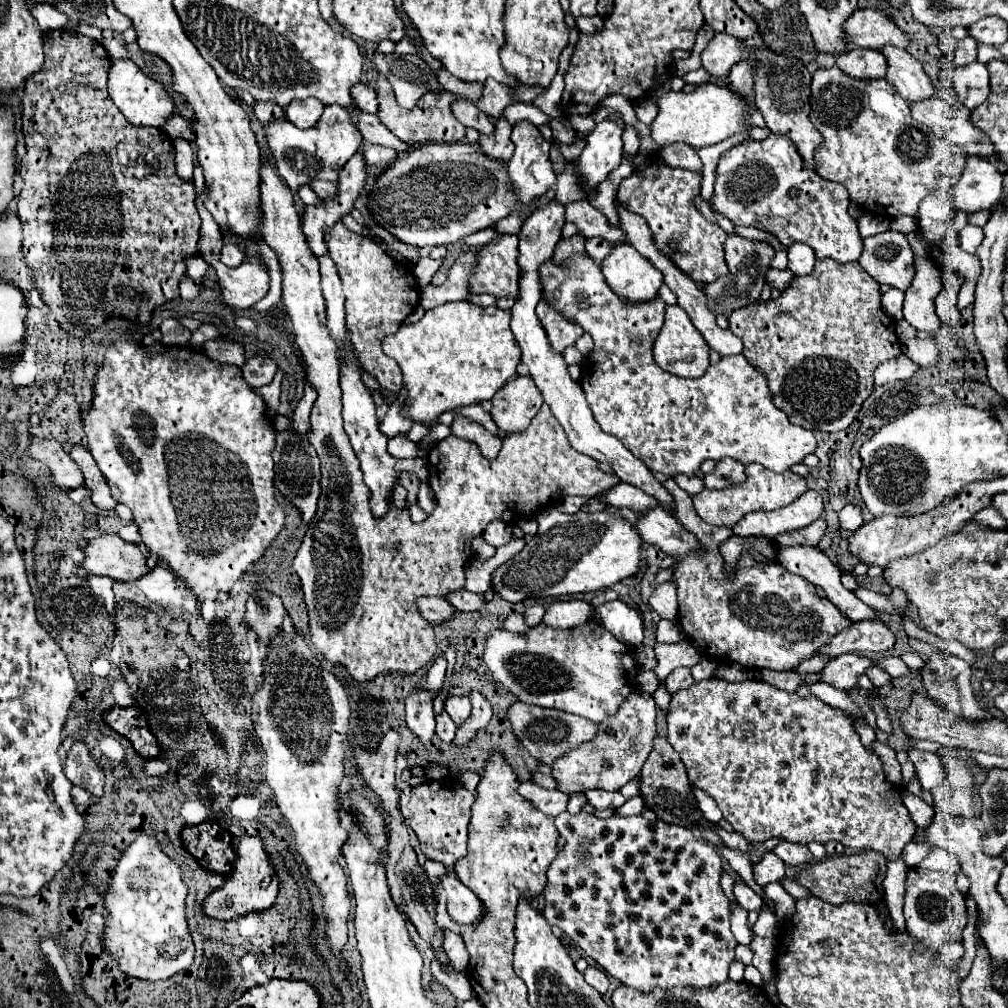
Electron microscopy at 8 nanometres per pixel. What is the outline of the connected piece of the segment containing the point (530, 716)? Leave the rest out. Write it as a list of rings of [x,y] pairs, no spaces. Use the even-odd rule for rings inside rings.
[[[512,703],[508,709],[508,721],[512,725],[514,735],[522,743],[522,747],[536,759],[546,765],[554,763],[554,757],[564,755],[566,751],[574,749],[578,743],[584,743],[586,739],[594,737],[596,723],[590,723],[586,719],[580,719],[576,715],[566,715],[554,709],[542,709],[526,703]]]

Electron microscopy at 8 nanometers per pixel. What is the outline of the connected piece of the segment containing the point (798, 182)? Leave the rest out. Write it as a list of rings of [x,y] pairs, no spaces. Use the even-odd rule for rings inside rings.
[[[772,133],[764,141],[750,139],[726,151],[716,167],[714,193],[708,205],[714,213],[730,219],[734,225],[762,229],[786,247],[804,243],[814,249],[816,259],[850,263],[858,261],[862,253],[856,221],[848,213],[850,199],[846,189],[838,183],[822,181],[812,169],[806,169],[794,143],[782,135]],[[790,187],[800,191],[796,199],[788,197]]]

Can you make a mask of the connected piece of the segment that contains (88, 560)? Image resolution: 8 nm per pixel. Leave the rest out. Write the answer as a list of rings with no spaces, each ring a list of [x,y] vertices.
[[[116,533],[90,539],[84,547],[84,561],[80,567],[90,575],[112,577],[116,581],[134,581],[150,571],[140,547],[126,543]]]

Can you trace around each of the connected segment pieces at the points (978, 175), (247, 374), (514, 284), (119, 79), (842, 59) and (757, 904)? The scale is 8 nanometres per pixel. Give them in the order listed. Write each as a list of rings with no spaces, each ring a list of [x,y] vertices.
[[[977,156],[966,161],[966,171],[954,185],[952,211],[990,211],[1002,195],[1003,177],[992,163]]]
[[[252,357],[242,367],[242,377],[252,387],[272,383],[274,375],[276,375],[276,363],[272,363],[272,359],[268,357]]]
[[[500,235],[496,241],[476,249],[476,265],[472,267],[472,275],[468,281],[470,293],[490,293],[496,299],[500,299],[500,297],[518,299],[520,297],[518,279],[520,279],[518,235]]]
[[[114,59],[110,69],[108,69],[108,93],[110,99],[114,101],[114,105],[124,113],[124,117],[132,123],[132,125],[154,125],[154,127],[162,127],[162,123],[172,117],[174,113],[174,103],[168,97],[168,93],[164,91],[162,83],[154,81],[152,77],[148,77],[146,73],[142,73],[132,61],[124,61],[124,59]]]
[[[848,49],[836,55],[836,67],[854,79],[884,79],[886,59],[874,49]]]
[[[744,881],[734,883],[734,897],[746,911],[754,911],[762,907],[762,897],[754,889],[750,889]]]

